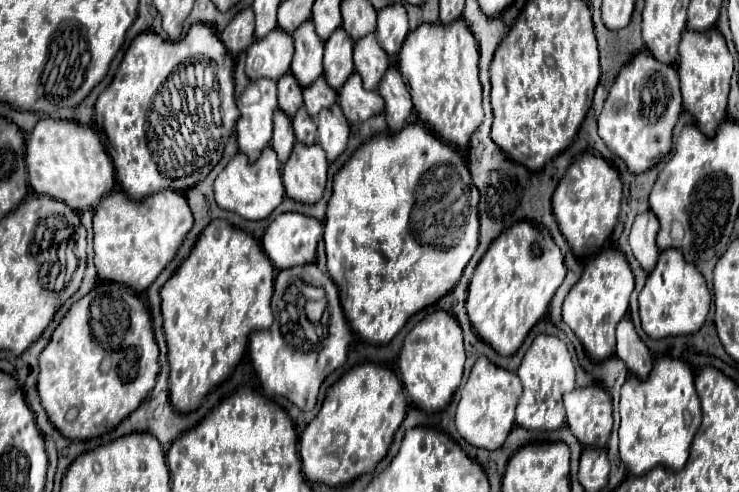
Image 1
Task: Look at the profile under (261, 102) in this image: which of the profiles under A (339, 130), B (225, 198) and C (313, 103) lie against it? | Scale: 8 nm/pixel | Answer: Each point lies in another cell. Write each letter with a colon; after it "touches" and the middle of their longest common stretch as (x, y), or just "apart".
A: apart
B: touches (256, 158)
C: apart

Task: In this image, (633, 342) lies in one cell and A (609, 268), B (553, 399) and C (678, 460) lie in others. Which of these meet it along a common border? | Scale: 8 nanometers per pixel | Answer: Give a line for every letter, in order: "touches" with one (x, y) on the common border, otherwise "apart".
A: touches (615, 335)
B: apart
C: touches (645, 377)

